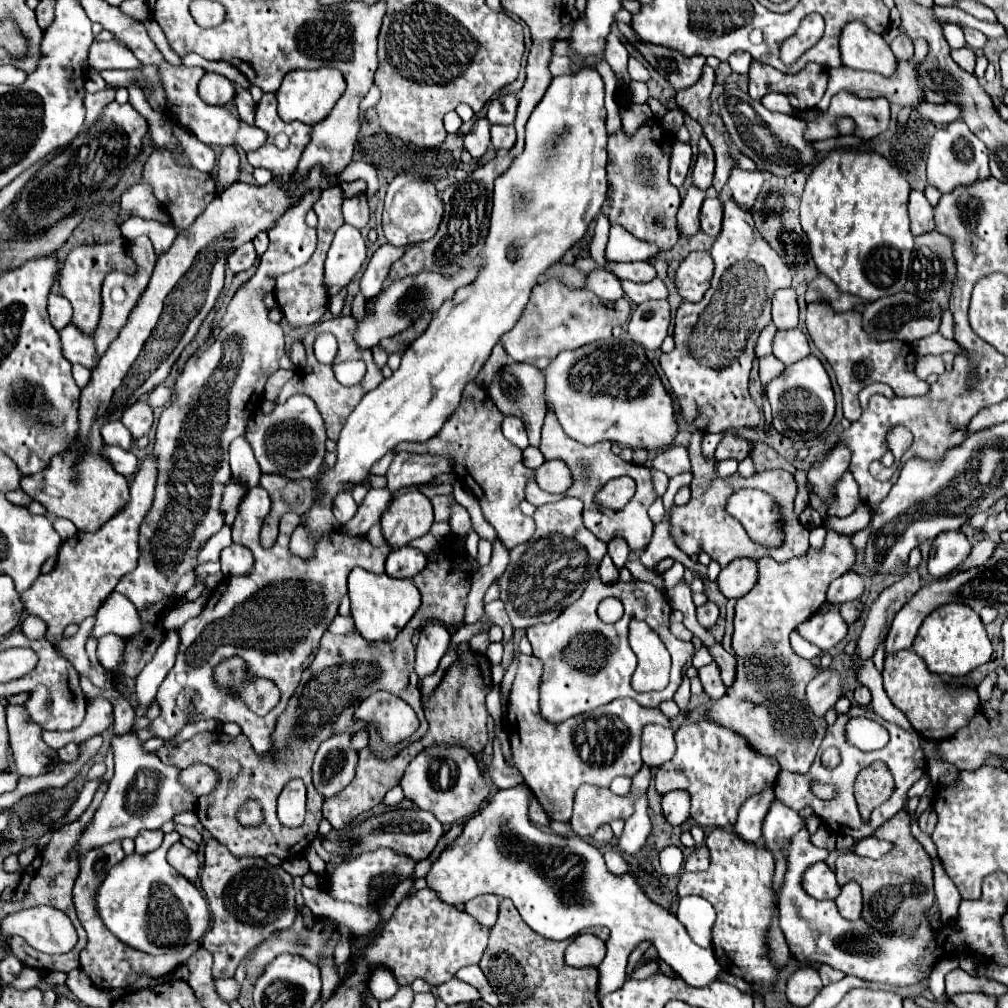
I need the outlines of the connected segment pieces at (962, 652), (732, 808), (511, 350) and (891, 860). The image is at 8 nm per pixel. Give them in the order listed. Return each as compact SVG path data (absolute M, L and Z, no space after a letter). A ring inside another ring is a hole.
M945 604L943 608L931 612L931 616L923 620L917 632L913 650L925 660L929 672L949 676L965 676L991 658L991 642L987 638L983 622L979 614L975 614L965 604Z
M699 720L677 728L675 742L677 752L673 760L659 766L655 772L655 790L661 796L671 790L687 790L691 794L690 817L705 828L731 830L741 804L749 796L775 784L781 770L779 762L753 752L739 734L711 724L711 720Z
M549 280L531 290L527 308L515 328L501 336L499 342L515 362L529 362L541 356L555 358L561 350L575 350L583 344L591 344L591 340L611 338L611 330L615 326L623 326L629 314L631 308L623 298L613 308L613 304L605 306L585 290L567 290L567 286L559 284L559 280Z
M905 810L897 812L893 818L889 818L877 832L881 832L881 836L885 840L889 840L893 844L893 848L879 860L867 860L867 858L859 858L851 852L843 852L839 854L837 862L835 862L835 874L839 884L843 886L847 880L855 880L861 884L863 888L863 920L867 920L867 924L871 924L875 930L905 930L905 932L913 932L913 928L919 926L921 918L925 918L925 910L929 906L935 904L935 892L933 892L933 870L931 870L931 858L927 856L927 852L921 848L921 844L917 840L913 840L911 834L911 826L909 826L911 818Z

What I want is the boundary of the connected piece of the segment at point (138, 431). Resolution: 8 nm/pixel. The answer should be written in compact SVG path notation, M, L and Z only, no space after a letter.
M139 400L135 402L133 406L127 408L127 412L123 414L121 422L129 428L129 432L133 434L133 438L141 438L145 436L149 430L151 430L151 424L153 424L153 410L147 402Z

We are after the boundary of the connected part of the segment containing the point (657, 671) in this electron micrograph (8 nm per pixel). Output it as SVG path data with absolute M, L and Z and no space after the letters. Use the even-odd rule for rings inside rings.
M631 620L629 644L639 660L633 674L633 688L637 692L663 690L669 682L671 656L661 638L645 622Z

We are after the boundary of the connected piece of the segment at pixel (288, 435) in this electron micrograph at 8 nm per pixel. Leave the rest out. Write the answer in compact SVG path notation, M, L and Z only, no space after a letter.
M303 394L291 396L285 404L275 404L269 414L261 410L247 420L245 440L249 442L255 460L263 474L279 474L289 480L313 478L325 458L325 422L315 402Z

